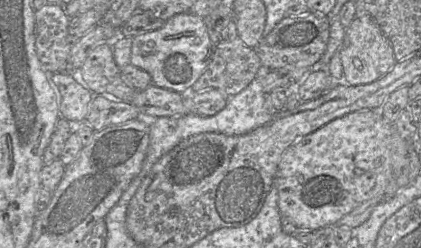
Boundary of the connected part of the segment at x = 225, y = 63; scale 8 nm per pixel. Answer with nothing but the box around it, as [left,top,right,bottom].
[191,38,262,97]

